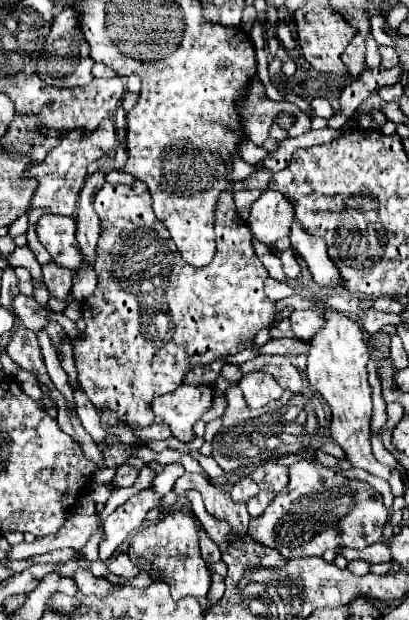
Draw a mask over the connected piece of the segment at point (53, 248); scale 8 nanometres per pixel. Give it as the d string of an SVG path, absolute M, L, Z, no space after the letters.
M46 214L36 224L36 234L52 260L76 270L80 266L80 246L76 240L76 220L72 216Z

